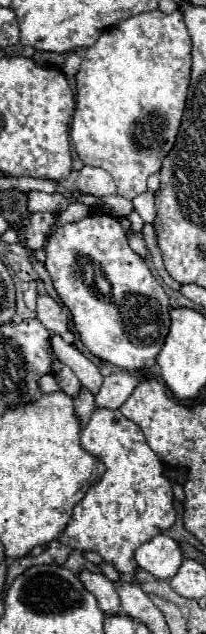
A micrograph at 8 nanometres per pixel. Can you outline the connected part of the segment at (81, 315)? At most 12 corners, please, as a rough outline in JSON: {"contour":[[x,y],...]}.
{"contour":[[113,215],[19,243],[45,267],[83,345],[125,371],[153,367],[169,299]]}

